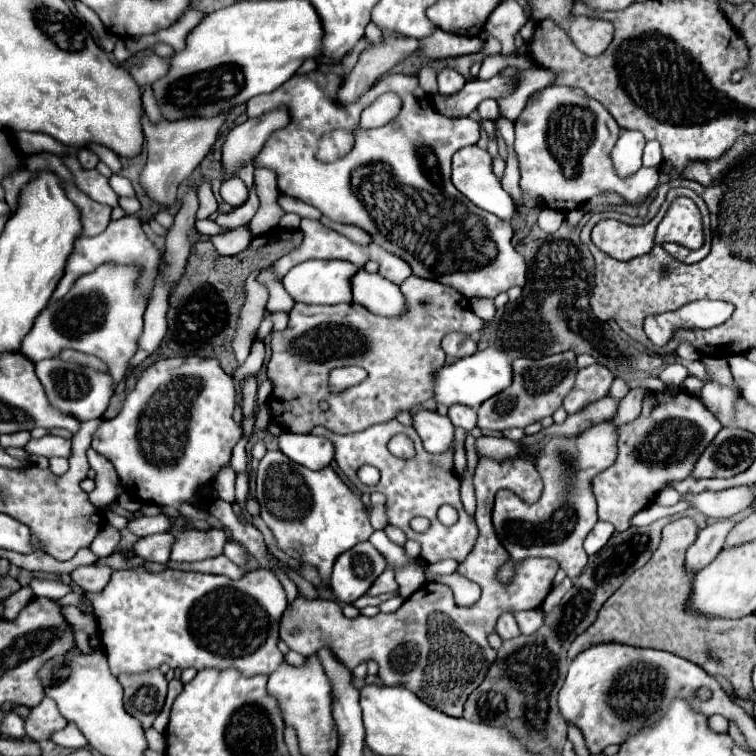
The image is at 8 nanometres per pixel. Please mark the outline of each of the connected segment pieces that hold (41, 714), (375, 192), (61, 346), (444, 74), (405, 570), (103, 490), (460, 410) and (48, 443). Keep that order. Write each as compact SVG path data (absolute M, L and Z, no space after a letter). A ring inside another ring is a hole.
M48 696L38 704L38 708L30 708L30 714L24 718L26 735L32 740L44 740L52 732L66 726L64 716L58 712L58 706Z
M308 72L308 74L294 74L286 84L282 84L282 88L278 88L278 90L272 92L272 94L254 96L254 98L246 104L246 114L248 114L248 118L258 118L258 116L262 116L262 114L266 114L266 112L272 112L274 108L282 108L282 106L290 112L290 122L288 122L288 126L282 128L282 130L278 130L278 132L272 132L270 138L266 140L262 152L256 156L256 160L254 160L256 168L270 168L272 172L276 172L276 176L278 176L278 190L280 190L282 194L292 196L292 198L298 198L298 200L302 200L302 202L306 202L306 204L310 204L310 206L316 206L316 208L318 208L326 218L330 218L332 222L346 222L346 224L356 224L356 226L364 228L364 230L372 236L372 240L374 240L376 244L380 244L384 250L388 250L388 252L400 256L402 260L406 260L406 262L412 266L412 272L414 272L416 276L420 276L420 278L430 278L430 280L438 280L440 284L452 286L452 288L456 288L458 292L462 292L466 298L472 298L472 296L478 296L478 298L496 298L500 292L506 292L506 290L510 290L512 286L524 288L524 284L526 284L526 260L524 260L524 256L522 256L520 252L516 252L516 248L512 246L512 234L514 234L512 224L508 224L508 222L504 222L504 220L498 220L498 218L496 218L494 214L490 214L490 212L482 212L482 210L480 210L478 206L474 206L468 198L464 198L464 196L454 188L454 184L452 184L451 181L451 163L454 152L460 150L462 146L468 146L468 144L476 144L476 142L478 142L480 124L478 124L476 120L472 120L472 118L448 118L448 116L436 112L436 110L432 108L432 104L426 100L426 92L420 88L416 76L388 74L386 78L378 80L368 92L396 92L396 94L402 98L402 110L400 110L400 114L396 116L394 124L386 124L386 126L380 126L380 128L364 130L364 128L358 126L358 102L346 104L346 102L340 102L340 100L338 100L338 90L340 90L340 86L342 86L342 76L338 76L338 74ZM338 128L354 134L354 146L352 146L352 150L350 150L346 156L342 156L340 160L330 162L330 164L324 164L324 162L320 162L320 160L316 158L316 142L318 142L324 134L330 134L330 130L338 130ZM368 162L386 162L386 164L390 164L392 182L390 182L390 184L380 184L380 188L372 188L372 190L370 190L370 188L362 188L362 186L356 188L356 186L352 184L352 172L354 172L356 168L368 164ZM402 186L416 188L418 192L400 190Z
M102 264L94 272L80 276L62 300L50 302L38 314L20 352L32 362L56 358L66 348L94 354L110 366L110 375L117 385L128 370L128 360L138 350L136 342L142 332L146 298L140 290L140 276L142 268L126 264Z
M442 70L438 74L438 92L442 96L452 96L452 94L460 92L464 84L466 84L464 76L460 76L456 70Z
M386 562L386 568L388 570L394 570L396 574L396 582L400 584L400 594L402 598L408 598L410 594L414 594L426 580L424 580L424 572L418 564L406 564L406 566L400 566L400 568L394 568Z
M92 448L88 450L88 462L96 470L96 478L94 478L96 488L90 492L90 502L96 508L104 508L106 504L116 502L120 494L124 494L124 488L118 480L118 474L114 472L114 466Z
M462 404L450 406L448 418L452 420L454 426L460 426L464 430L472 430L476 426L476 410L472 410L470 406L462 406Z
M48 434L48 436L40 438L40 440L30 440L24 448L30 454L38 454L38 456L46 456L46 458L52 458L52 456L68 458L70 452L72 452L70 440L60 438L60 436L52 436L52 434Z

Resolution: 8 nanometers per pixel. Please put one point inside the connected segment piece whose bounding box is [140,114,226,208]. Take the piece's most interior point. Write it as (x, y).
(175, 149)

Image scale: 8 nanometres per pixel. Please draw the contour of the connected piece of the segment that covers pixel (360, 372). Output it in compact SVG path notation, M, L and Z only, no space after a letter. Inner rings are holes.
M358 366L335 368L329 374L329 388L332 391L344 390L360 383L367 375L367 372Z

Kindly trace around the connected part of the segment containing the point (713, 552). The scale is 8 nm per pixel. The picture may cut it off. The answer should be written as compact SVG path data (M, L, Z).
M722 520L722 522L716 522L712 526L700 530L698 532L698 540L686 552L686 570L696 574L706 564L710 564L710 560L714 560L714 556L718 556L718 552L722 550L724 538L732 530L734 524L736 522Z

